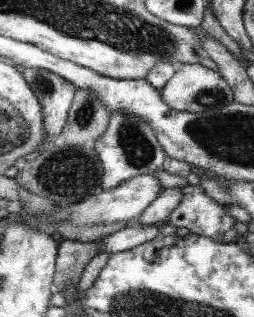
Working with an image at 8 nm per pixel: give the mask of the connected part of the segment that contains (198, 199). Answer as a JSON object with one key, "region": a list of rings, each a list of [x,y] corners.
{"region":[[[197,184],[182,187],[182,201],[159,225],[186,227],[192,234],[209,236],[209,239],[221,243],[234,243],[234,221],[236,219],[228,213],[228,209],[218,205],[218,202],[206,195],[204,189]]]}

